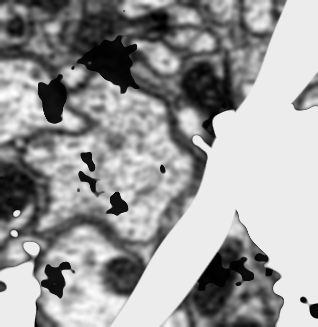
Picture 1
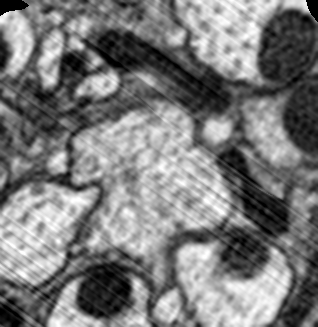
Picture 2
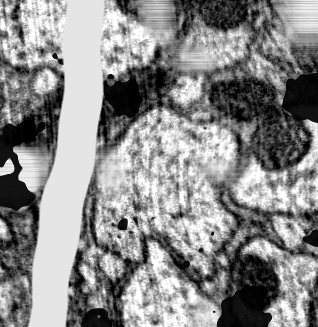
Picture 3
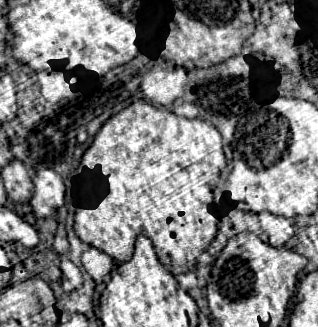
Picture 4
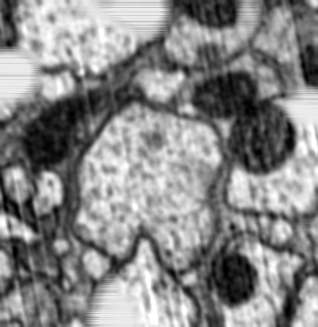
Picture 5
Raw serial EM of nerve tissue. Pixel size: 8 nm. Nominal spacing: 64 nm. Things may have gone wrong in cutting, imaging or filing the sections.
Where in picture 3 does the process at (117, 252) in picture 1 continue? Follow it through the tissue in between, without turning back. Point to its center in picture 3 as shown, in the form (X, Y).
(303, 157)

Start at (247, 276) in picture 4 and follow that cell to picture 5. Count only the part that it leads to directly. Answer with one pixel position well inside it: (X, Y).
(252, 281)

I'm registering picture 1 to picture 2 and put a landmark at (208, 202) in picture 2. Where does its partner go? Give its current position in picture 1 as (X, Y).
(140, 216)

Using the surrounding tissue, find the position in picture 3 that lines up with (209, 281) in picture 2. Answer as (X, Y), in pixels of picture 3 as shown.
(284, 181)

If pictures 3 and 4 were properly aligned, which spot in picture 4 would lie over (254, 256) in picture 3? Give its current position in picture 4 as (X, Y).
(238, 253)

